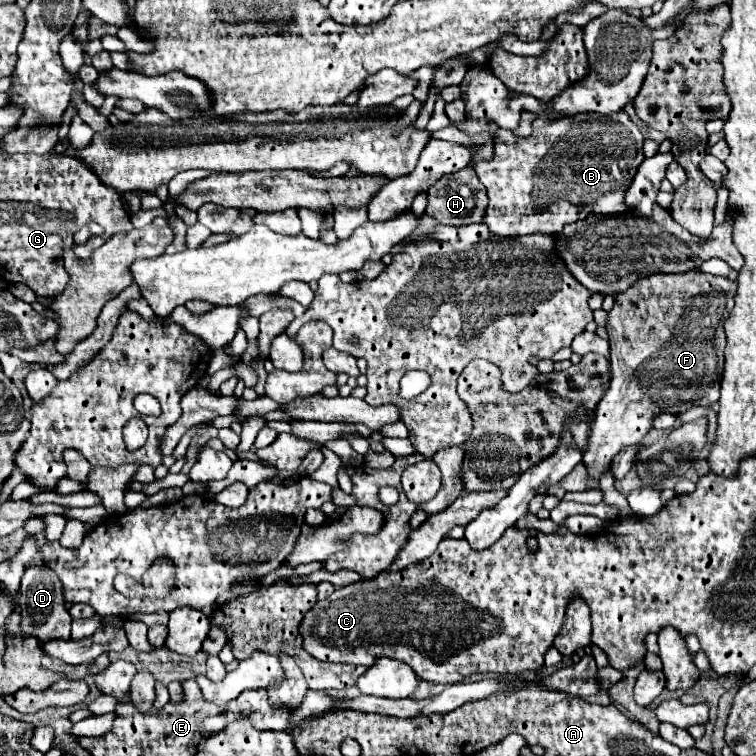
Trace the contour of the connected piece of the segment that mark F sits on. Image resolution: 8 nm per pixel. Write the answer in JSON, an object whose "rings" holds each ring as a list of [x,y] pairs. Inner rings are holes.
{"rings":[[[688,271],[688,273],[676,273],[676,275],[664,275],[664,273],[656,273],[652,277],[644,277],[640,281],[636,281],[636,285],[632,285],[632,289],[626,289],[624,293],[616,295],[614,307],[608,315],[608,335],[610,335],[610,387],[606,389],[602,401],[596,407],[596,415],[592,421],[592,431],[590,431],[590,445],[588,451],[584,453],[584,465],[588,469],[588,483],[594,485],[600,481],[600,477],[608,471],[612,459],[626,447],[630,445],[640,445],[640,441],[644,439],[644,435],[650,431],[652,427],[652,419],[658,413],[670,411],[674,415],[690,409],[690,407],[712,407],[714,403],[718,403],[718,395],[720,395],[720,379],[722,379],[722,365],[724,365],[724,345],[726,345],[726,335],[724,335],[724,321],[730,315],[730,309],[734,305],[734,293],[736,293],[736,283],[728,277],[716,277],[710,273],[702,273],[702,271]],[[686,309],[692,309],[692,315],[684,315]],[[648,361],[664,361],[664,371],[642,371],[642,367]]]}

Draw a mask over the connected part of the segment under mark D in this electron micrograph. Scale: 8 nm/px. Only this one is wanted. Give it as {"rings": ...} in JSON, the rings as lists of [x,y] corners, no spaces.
{"rings":[[[30,565],[24,571],[18,603],[20,603],[20,613],[22,613],[22,623],[20,623],[22,635],[36,637],[42,643],[50,639],[70,639],[72,617],[66,609],[64,587],[60,585],[60,579],[56,577],[56,573],[48,569],[48,565]]]}

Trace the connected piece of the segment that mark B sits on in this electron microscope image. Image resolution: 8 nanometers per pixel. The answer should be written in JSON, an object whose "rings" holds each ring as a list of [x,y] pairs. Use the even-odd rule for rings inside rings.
{"rings":[[[620,111],[614,115],[574,115],[548,123],[546,119],[532,121],[534,135],[516,137],[512,131],[492,129],[498,137],[494,143],[494,155],[488,161],[476,163],[476,173],[480,183],[488,191],[488,209],[484,211],[484,225],[498,233],[498,237],[520,237],[528,233],[560,233],[564,225],[574,223],[586,213],[620,213],[630,207],[624,205],[624,193],[636,175],[636,169],[644,161],[642,153],[642,131],[630,121],[630,117]]]}

